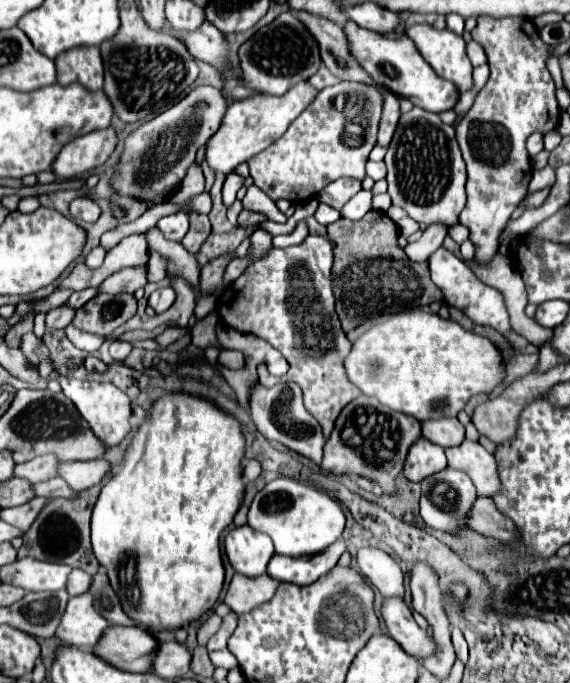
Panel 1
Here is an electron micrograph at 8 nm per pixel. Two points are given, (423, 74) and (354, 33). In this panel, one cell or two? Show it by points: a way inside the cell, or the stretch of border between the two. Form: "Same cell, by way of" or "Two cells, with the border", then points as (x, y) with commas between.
Same cell, by way of (388, 54)

